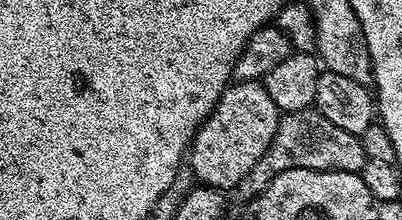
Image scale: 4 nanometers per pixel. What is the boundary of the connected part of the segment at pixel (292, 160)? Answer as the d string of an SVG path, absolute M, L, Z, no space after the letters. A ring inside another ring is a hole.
M314 106L289 111L280 114L277 133L273 133L273 141L269 149L265 149L265 157L261 157L261 161L257 161L257 165L253 165L245 177L241 177L237 194L243 201L256 199L279 174L289 169L359 173L367 161L362 138L353 133L345 133L345 129L333 125L333 121L327 120Z

